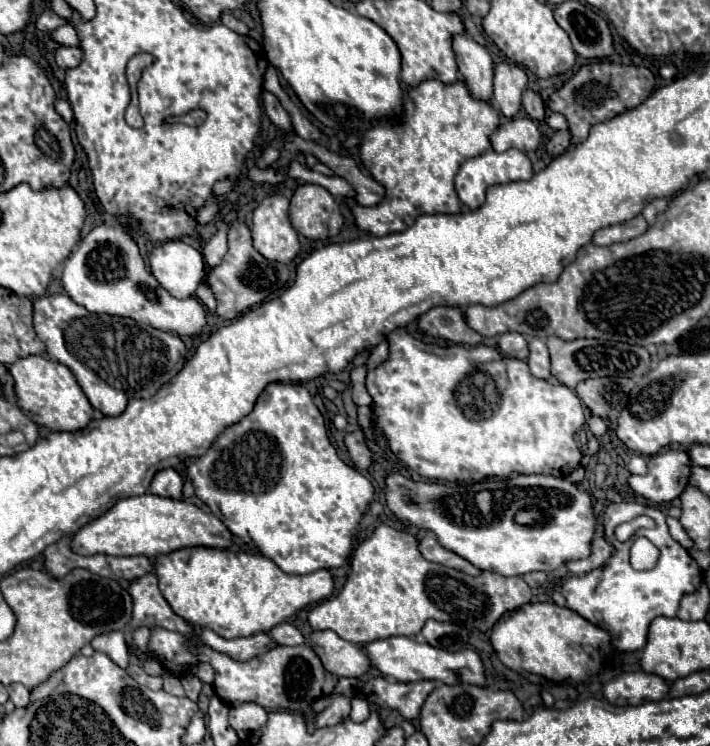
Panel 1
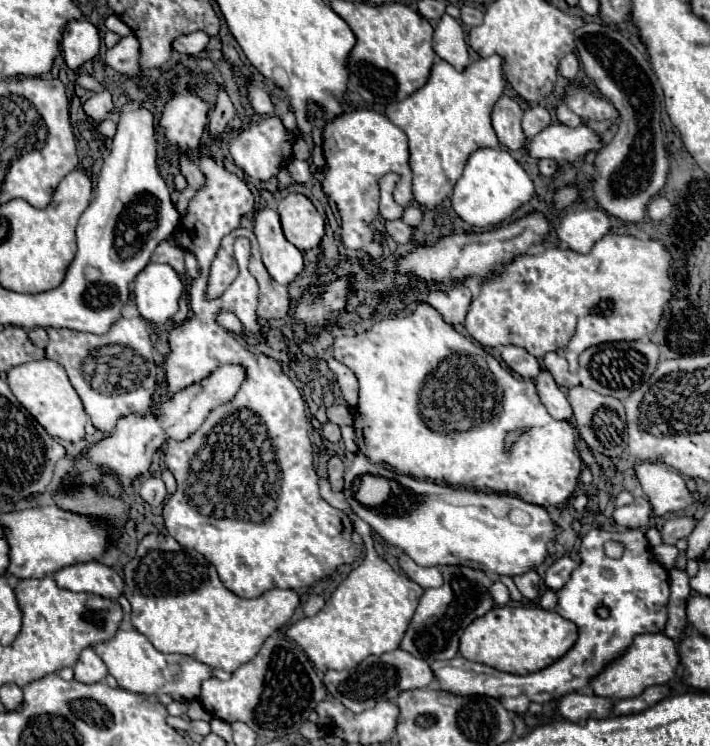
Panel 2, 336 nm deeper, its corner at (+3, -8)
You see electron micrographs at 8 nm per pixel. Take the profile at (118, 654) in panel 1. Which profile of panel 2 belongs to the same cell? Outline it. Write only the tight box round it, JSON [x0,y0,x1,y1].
[74,648,108,684]

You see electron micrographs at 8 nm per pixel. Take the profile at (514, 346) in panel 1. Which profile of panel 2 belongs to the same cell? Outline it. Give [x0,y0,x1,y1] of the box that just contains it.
[500,346,540,380]

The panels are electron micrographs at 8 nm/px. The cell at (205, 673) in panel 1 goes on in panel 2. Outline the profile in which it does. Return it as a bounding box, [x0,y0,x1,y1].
[186,700,212,720]

